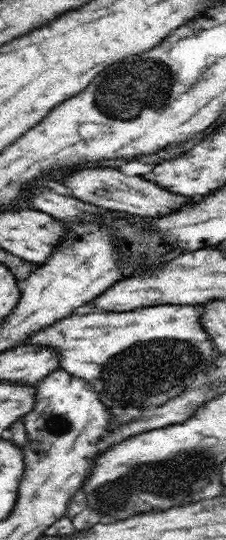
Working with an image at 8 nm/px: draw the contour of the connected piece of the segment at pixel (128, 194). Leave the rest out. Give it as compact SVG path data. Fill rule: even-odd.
M99 167L99 169L81 169L81 171L73 171L67 173L61 183L73 193L73 197L85 201L85 203L93 203L101 209L113 209L113 211L125 211L125 213L137 213L141 217L161 217L167 213L173 213L175 209L179 209L185 203L195 203L201 201L203 197L179 197L173 193L167 193L165 189L161 189L159 185L141 179L139 175L135 177L127 177L121 171L113 169L113 167Z

